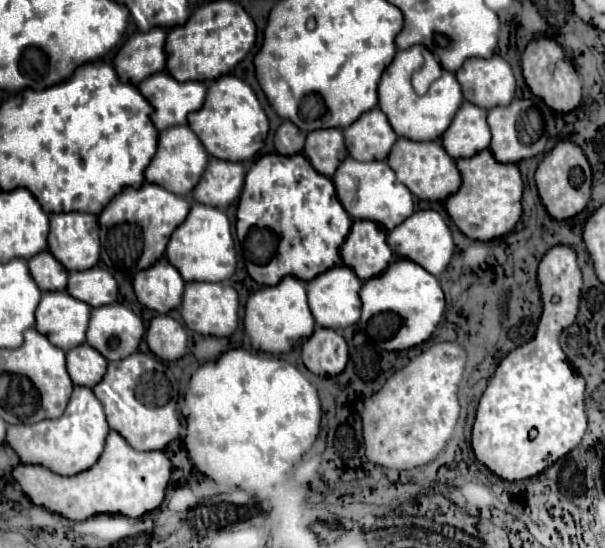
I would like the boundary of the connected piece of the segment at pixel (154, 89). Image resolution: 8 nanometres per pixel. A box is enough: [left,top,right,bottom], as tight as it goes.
[139,72,207,130]

